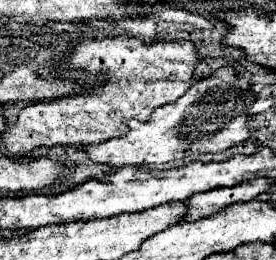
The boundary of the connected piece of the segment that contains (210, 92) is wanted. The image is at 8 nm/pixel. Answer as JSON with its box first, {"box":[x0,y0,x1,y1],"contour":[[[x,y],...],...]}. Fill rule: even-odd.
{"box":[78,68,254,170],"contour":[[[220,68],[212,76],[194,82],[192,88],[186,90],[178,100],[160,106],[150,120],[128,120],[128,132],[124,136],[82,146],[78,150],[84,150],[92,162],[108,164],[114,170],[122,166],[152,166],[188,156],[222,152],[226,148],[238,146],[250,136],[248,122],[252,116],[246,114],[246,108],[254,102],[254,96],[248,94],[248,88],[250,84],[234,76],[232,68]]]}

